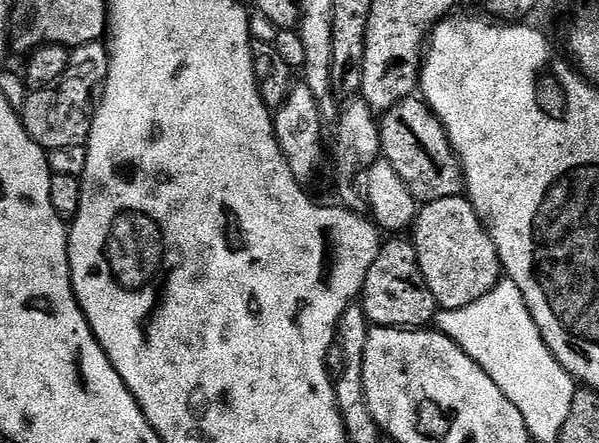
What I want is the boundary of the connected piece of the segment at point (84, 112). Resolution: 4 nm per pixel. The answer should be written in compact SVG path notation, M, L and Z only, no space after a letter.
M102 42L84 44L80 49L82 61L71 63L66 69L64 79L52 88L39 88L31 91L30 97L20 104L20 119L26 132L41 148L51 153L62 152L65 148L81 149L90 136L90 127L94 121L96 96L94 91L106 83L110 69L110 54L107 45Z

